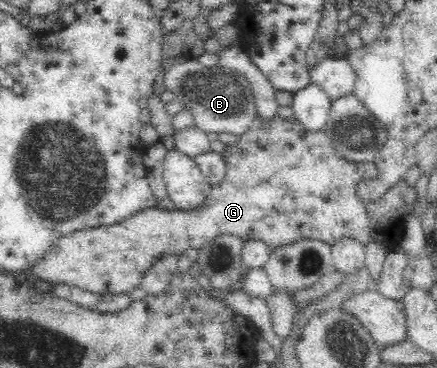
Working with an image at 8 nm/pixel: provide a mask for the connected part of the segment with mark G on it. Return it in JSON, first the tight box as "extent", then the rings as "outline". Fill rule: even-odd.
{"extent":[28,117,418,293],"outline":[[[275,117],[271,122],[257,119],[249,131],[240,137],[238,145],[227,147],[223,155],[227,164],[224,181],[212,187],[209,196],[199,207],[185,211],[175,207],[169,210],[157,205],[142,209],[115,225],[69,233],[50,248],[42,261],[31,267],[28,280],[45,287],[63,283],[77,285],[93,293],[130,293],[140,285],[145,273],[160,258],[167,255],[178,257],[189,249],[201,250],[203,245],[212,243],[221,234],[233,234],[244,242],[261,240],[272,251],[302,239],[316,239],[335,246],[341,239],[350,237],[363,248],[370,244],[381,244],[389,253],[399,248],[403,225],[418,197],[415,185],[409,185],[401,179],[377,201],[361,201],[357,196],[357,187],[364,180],[377,175],[376,165],[347,161],[333,148],[324,130],[309,131],[294,119],[284,121]]]}

